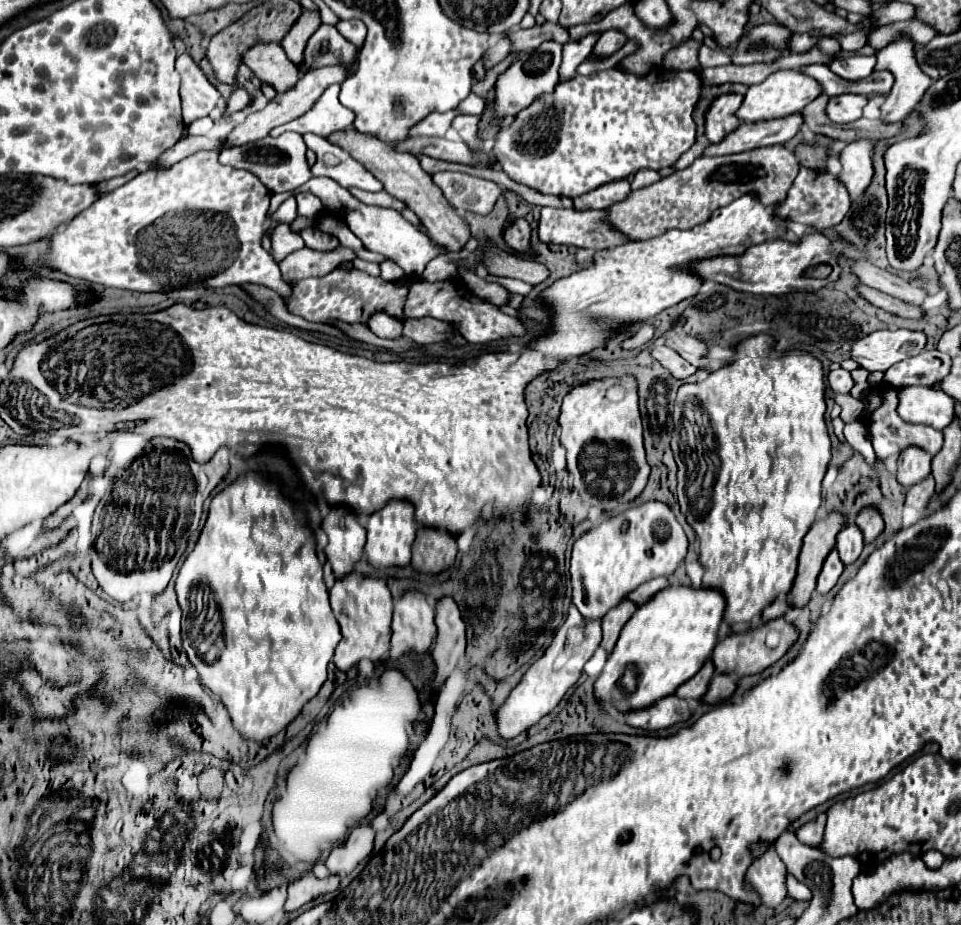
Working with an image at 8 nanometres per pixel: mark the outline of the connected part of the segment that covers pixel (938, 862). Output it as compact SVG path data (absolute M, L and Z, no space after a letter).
M929 851L929 853L923 855L923 861L925 861L925 865L927 865L929 869L939 869L939 867L943 865L945 857L943 857L939 851Z

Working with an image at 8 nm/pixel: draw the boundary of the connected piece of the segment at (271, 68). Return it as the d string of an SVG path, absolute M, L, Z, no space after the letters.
M263 43L251 47L243 55L243 63L263 81L273 85L277 93L283 93L283 89L291 89L295 81L299 81L297 65L291 63L277 43Z

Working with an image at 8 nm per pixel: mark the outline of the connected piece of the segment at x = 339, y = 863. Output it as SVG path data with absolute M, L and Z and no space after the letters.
M359 825L351 831L351 835L347 837L347 841L343 841L341 845L333 847L333 851L329 853L325 865L331 873L335 875L345 875L351 873L367 855L367 845L369 853L373 849L373 829L371 825Z

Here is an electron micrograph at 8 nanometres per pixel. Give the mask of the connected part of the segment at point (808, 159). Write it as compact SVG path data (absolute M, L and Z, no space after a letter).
M799 145L795 153L797 153L799 161L801 161L805 167L819 169L819 171L825 169L825 159L827 159L825 149L821 149L821 147L809 147L809 145Z

